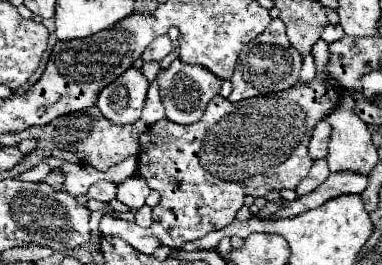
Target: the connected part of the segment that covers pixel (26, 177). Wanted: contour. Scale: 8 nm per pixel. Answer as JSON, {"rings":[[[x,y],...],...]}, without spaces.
{"rings":[[[40,163],[33,169],[19,174],[18,176],[16,176],[16,179],[19,179],[20,181],[41,182],[44,180],[47,173],[48,164]]]}

